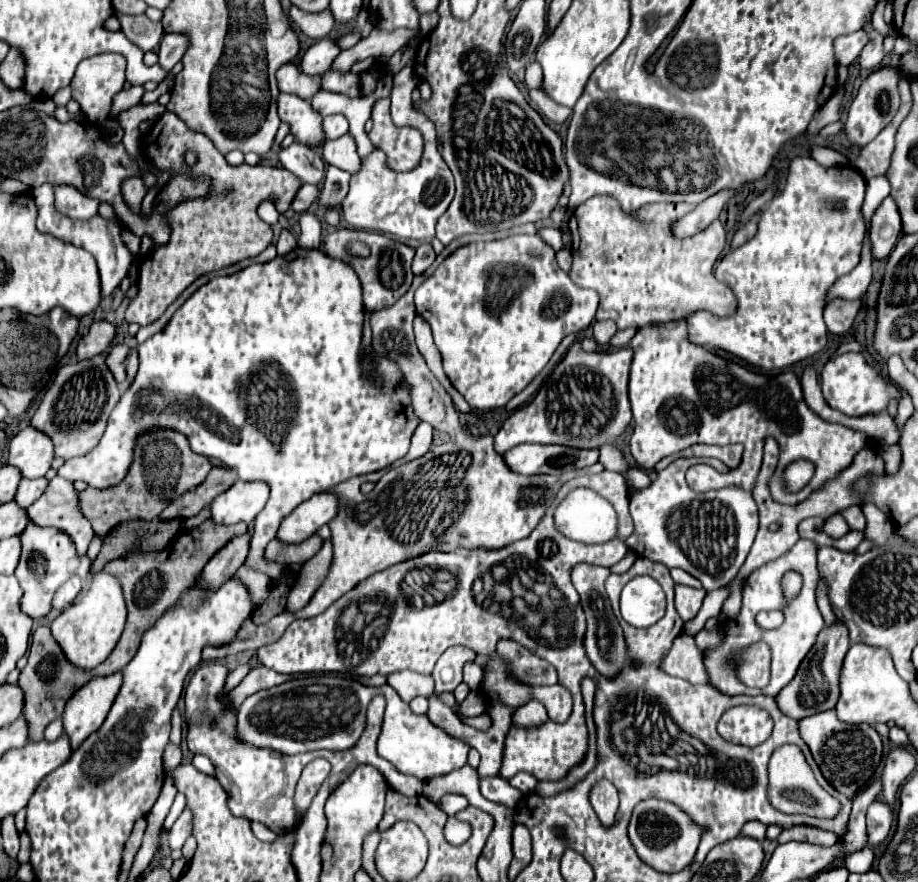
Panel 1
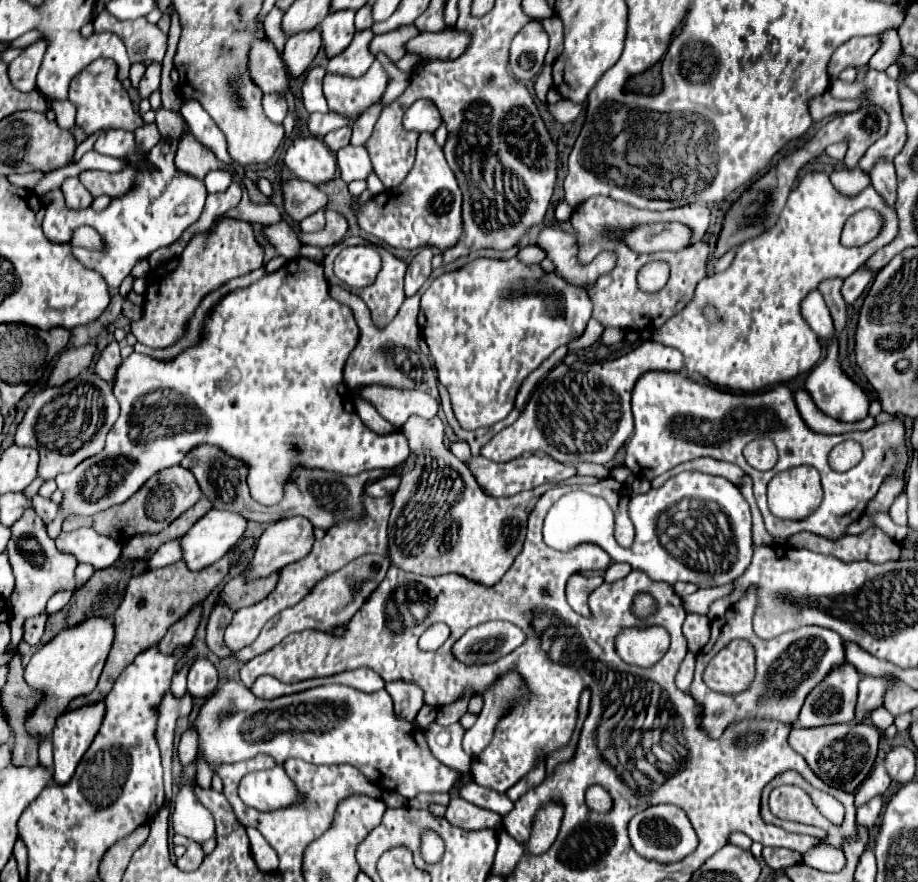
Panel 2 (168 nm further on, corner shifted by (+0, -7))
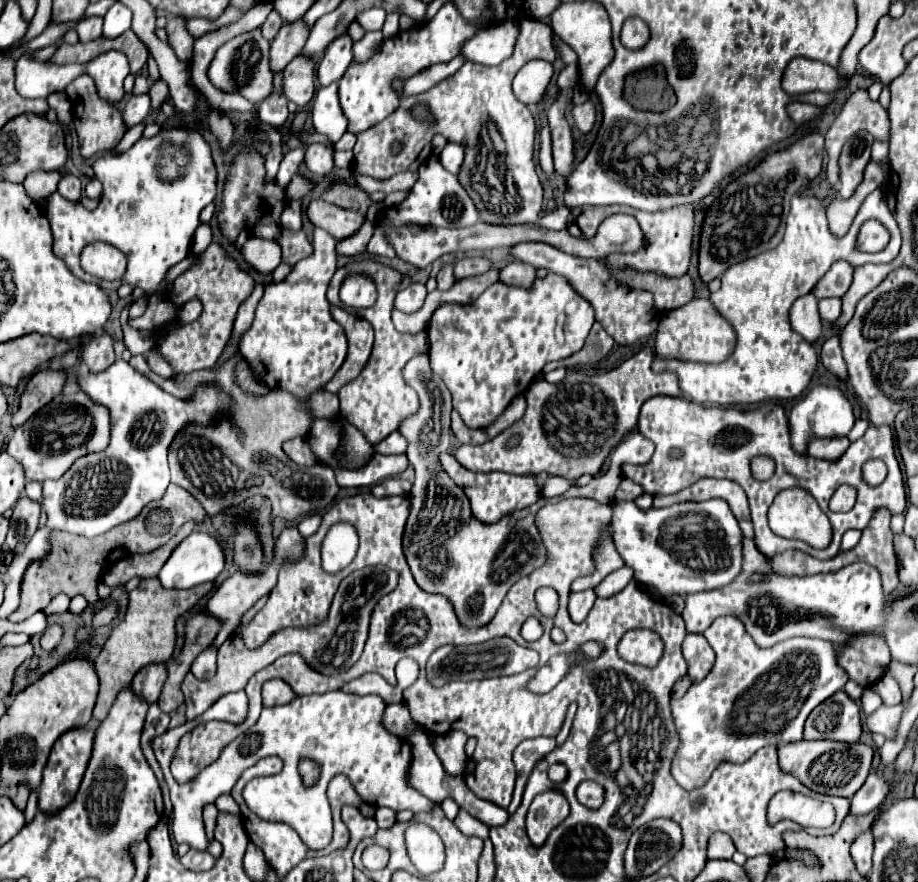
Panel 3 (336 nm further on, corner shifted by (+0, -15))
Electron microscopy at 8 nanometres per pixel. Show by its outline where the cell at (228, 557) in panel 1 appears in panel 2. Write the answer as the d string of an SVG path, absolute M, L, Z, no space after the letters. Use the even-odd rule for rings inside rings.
M196 604L184 618L180 618L176 624L170 626L166 636L158 642L158 646L164 652L174 652L174 648L178 648L178 644L192 642L192 638L196 636L196 630L200 626L200 620L202 620L202 604Z

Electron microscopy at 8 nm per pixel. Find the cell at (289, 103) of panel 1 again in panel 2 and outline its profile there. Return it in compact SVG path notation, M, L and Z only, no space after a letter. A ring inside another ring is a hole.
M266 94L264 100L264 112L266 116L276 122L276 124L282 124L286 114L288 114L288 104L286 104L286 98L284 96L278 96L278 94Z

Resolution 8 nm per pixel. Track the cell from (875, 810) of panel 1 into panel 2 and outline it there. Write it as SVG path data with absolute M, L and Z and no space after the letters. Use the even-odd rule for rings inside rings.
M876 796L874 800L870 800L870 804L858 808L858 814L856 814L858 824L864 826L866 830L872 830L872 828L876 826L876 822L878 822L880 814L882 814L882 806L884 806L884 804L882 804L882 798Z

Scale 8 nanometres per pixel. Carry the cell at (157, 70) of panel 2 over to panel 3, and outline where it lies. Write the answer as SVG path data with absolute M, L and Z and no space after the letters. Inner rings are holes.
M148 94L130 96L130 100L126 102L126 106L122 110L122 120L126 124L126 130L140 124L146 118L148 110L150 110L150 96Z

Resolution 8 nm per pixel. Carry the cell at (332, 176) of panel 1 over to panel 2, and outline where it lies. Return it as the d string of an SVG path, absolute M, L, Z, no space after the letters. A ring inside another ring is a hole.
M346 146L336 154L336 160L340 168L340 178L344 182L364 180L372 170L366 146Z

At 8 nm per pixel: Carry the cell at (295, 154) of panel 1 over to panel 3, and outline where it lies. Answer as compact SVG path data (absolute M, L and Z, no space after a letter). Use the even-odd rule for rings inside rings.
M310 144L306 150L306 158L304 158L306 166L310 172L314 174L328 174L334 168L334 146L328 148L324 144Z

